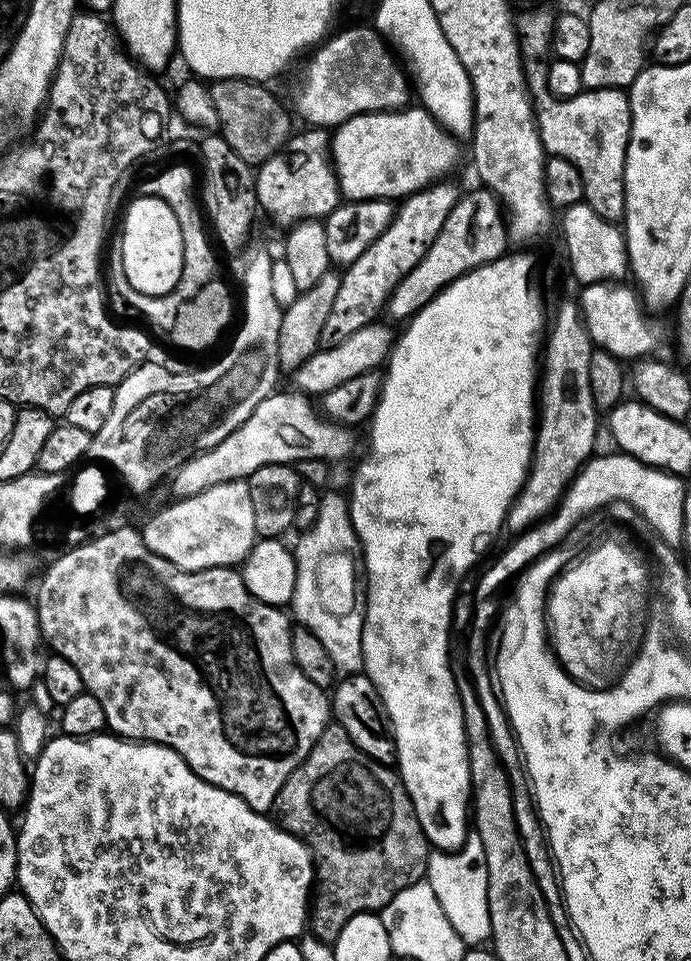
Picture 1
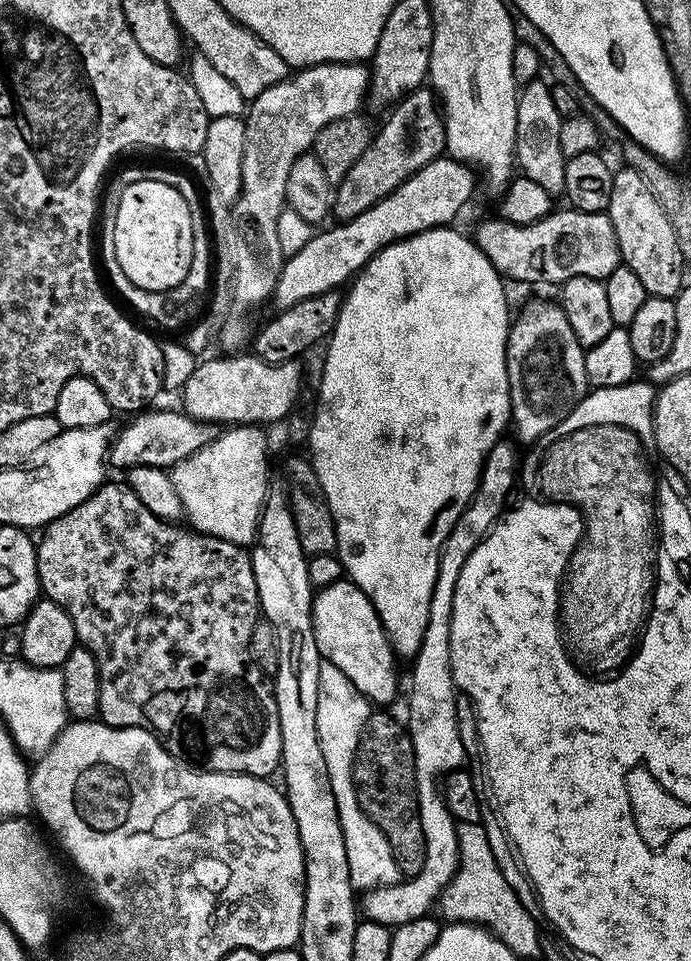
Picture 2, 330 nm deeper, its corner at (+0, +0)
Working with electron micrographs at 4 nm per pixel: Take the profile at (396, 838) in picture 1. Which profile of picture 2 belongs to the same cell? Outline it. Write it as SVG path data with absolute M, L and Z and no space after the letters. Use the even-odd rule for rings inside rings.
M373 711L365 722L363 739L356 747L352 781L365 815L382 830L386 842L390 842L394 862L401 873L408 878L418 875L426 862L426 842L416 791L416 755L412 753L412 737L407 727L390 713Z

